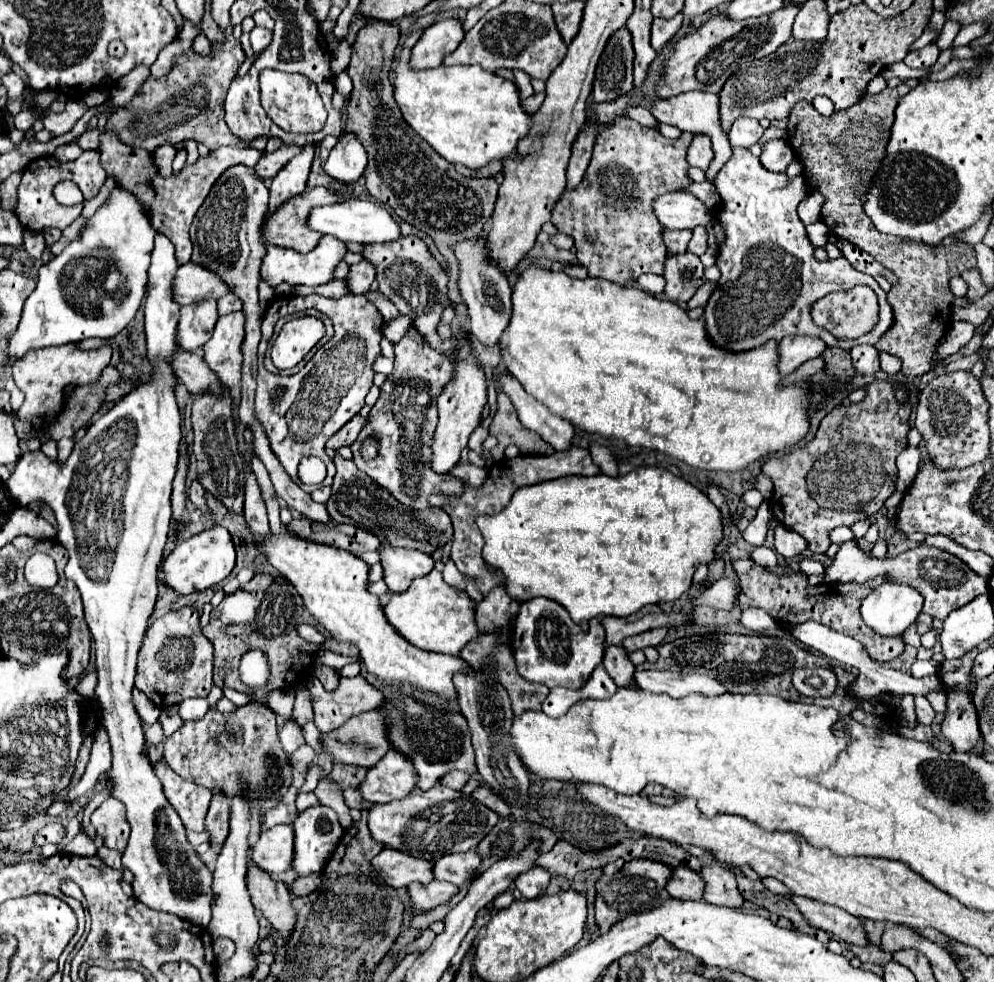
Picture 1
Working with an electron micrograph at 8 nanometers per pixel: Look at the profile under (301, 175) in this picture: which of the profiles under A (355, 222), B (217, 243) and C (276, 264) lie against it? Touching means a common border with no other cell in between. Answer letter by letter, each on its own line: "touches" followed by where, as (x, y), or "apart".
A: apart
B: touches (268, 201)
C: apart

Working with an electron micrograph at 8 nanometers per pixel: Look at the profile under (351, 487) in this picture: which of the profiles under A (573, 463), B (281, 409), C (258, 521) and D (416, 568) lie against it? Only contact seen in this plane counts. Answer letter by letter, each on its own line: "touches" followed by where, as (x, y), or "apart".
A: touches (448, 517)
B: touches (335, 472)
C: apart
D: touches (404, 547)

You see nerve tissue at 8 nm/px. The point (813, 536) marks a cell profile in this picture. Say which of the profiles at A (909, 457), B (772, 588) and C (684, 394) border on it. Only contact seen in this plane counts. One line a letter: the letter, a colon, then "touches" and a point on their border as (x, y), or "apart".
A: touches (897, 467)
B: apart
C: touches (779, 452)

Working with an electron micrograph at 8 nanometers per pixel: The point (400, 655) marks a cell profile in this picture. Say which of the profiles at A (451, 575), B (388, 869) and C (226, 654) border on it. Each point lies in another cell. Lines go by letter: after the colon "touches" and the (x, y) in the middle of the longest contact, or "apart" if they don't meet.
A: apart
B: apart
C: touches (302, 598)

